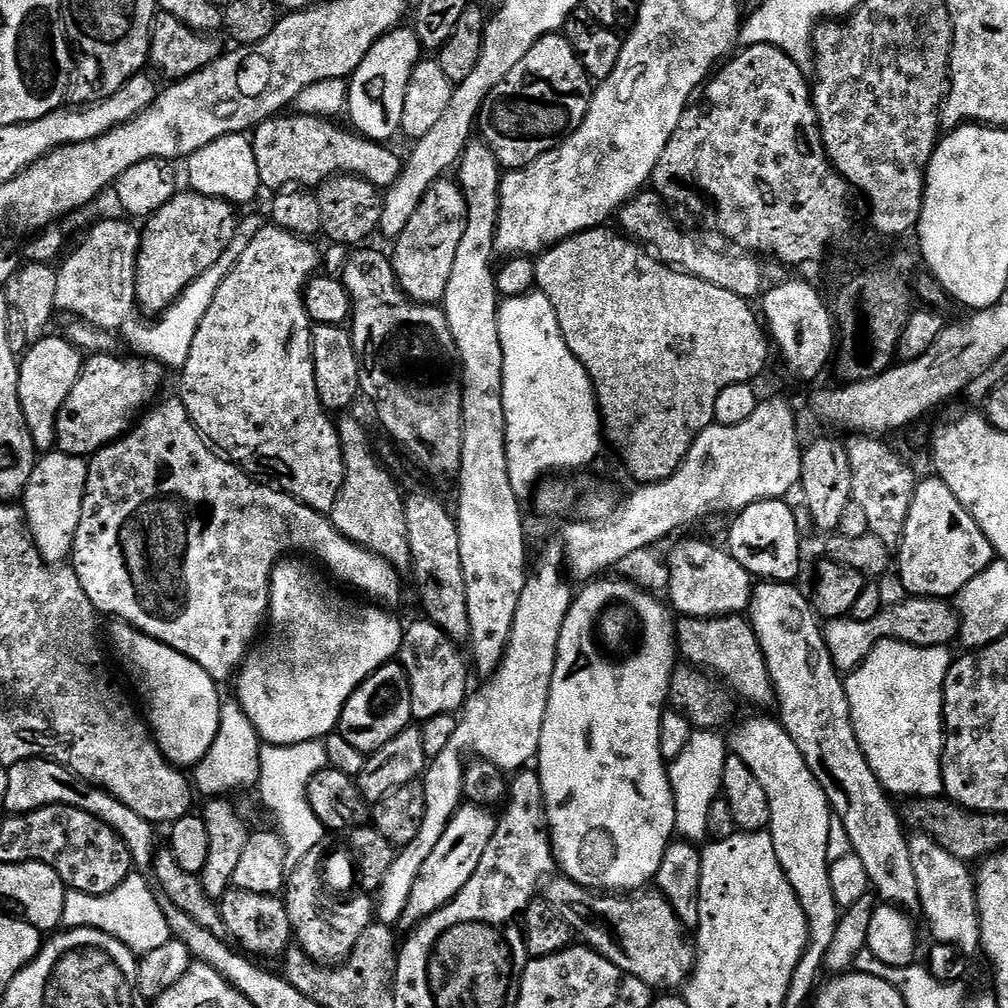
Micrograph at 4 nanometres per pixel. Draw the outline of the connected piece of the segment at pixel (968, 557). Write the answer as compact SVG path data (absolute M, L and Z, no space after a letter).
M938 478L932 480L921 479L914 490L914 498L910 502L910 514L906 518L906 530L900 540L898 549L898 564L900 560L900 584L905 588L909 597L913 596L935 596L937 598L955 597L986 566L990 566L994 559L992 544L982 534L978 522L954 498L950 486Z

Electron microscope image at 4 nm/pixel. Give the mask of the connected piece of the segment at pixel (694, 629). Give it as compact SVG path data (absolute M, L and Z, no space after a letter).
M743 615L711 618L680 618L674 624L676 647L689 665L699 668L721 681L733 697L764 708L774 700L772 679L758 642L758 634Z

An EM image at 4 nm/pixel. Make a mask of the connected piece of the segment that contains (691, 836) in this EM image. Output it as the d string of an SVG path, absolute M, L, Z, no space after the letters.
M696 730L691 733L681 752L667 765L668 781L672 783L672 797L676 803L676 836L689 842L707 841L708 819L712 803L724 787L724 767L729 758L725 737L716 730Z

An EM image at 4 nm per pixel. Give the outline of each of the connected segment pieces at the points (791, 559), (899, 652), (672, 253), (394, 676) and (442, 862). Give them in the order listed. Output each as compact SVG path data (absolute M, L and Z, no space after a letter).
M787 499L763 500L735 513L728 532L727 551L749 576L764 582L792 582L800 572L800 528Z
M881 640L879 644L874 646L874 650L868 657L860 663L860 667L854 671L847 673L844 680L844 689L846 690L846 698L850 706L850 714L852 715L852 725L856 731L856 737L860 743L862 754L866 754L866 762L870 762L870 770L874 770L874 774L880 779L880 783L884 785L884 791L893 797L904 796L900 798L923 798L925 796L944 796L944 779L942 778L942 754L944 753L944 683L946 682L946 674L948 668L953 662L953 653L948 653L947 647L943 648L919 648L913 644L904 644L900 640Z
M655 191L637 192L632 199L625 202L618 213L619 231L629 240L635 240L643 246L663 264L669 264L670 267L694 278L702 278L702 282L722 286L722 290L730 290L730 294L738 294L743 300L751 301L752 296L759 297L765 291L769 283L768 276L764 273L763 266L756 261L759 259L751 251L731 244L725 236L719 234L695 236L692 232L683 232L664 213L664 208L666 209L665 201L661 200Z
M399 662L383 664L370 678L363 680L350 694L346 706L340 715L338 734L350 742L360 752L377 752L390 738L394 738L403 728L413 723L412 703L410 702L410 682L408 675Z
M471 802L461 803L442 838L438 838L438 846L434 846L430 858L426 858L422 870L418 870L418 882L414 882L414 890L410 890L410 902L406 902L404 916L398 923L400 928L411 930L439 908L445 908L462 886L474 878L474 870L478 870L478 862L482 862L482 853L486 846L490 846L490 838L496 829L497 817L488 812L491 811L487 807Z

